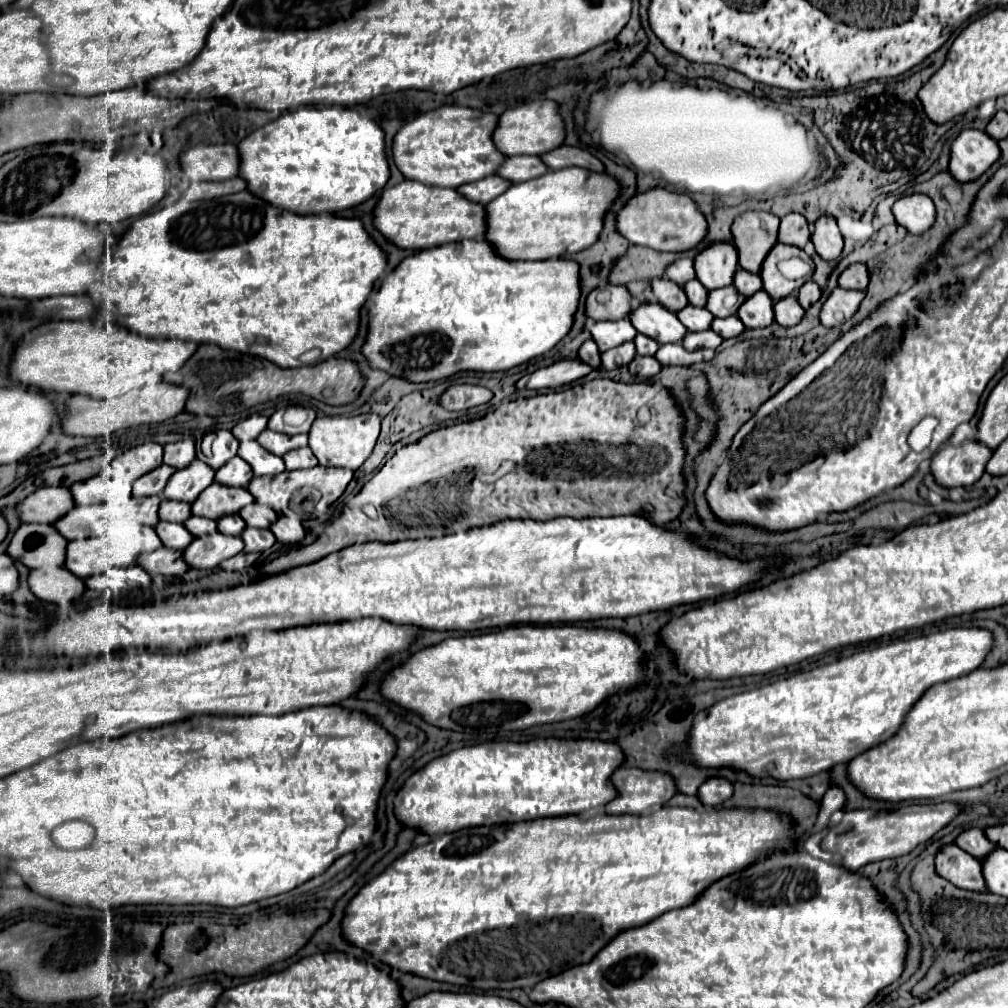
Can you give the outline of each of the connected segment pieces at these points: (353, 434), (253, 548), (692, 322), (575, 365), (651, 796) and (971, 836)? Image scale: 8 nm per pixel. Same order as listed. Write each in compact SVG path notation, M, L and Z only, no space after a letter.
M365 413L357 417L343 417L343 415L317 417L309 431L309 447L313 455L319 459L319 465L347 467L355 471L371 455L379 435L379 425L381 419L375 413Z
M247 527L241 533L241 539L245 543L243 549L245 553L261 553L275 543L275 535L269 529L253 529L253 527Z
M687 305L683 311L677 313L677 317L689 331L711 329L711 323L715 319L715 315L709 315L709 309L701 309L701 307L693 307L693 305Z
M563 359L563 361L555 361L549 367L541 367L533 373L523 375L517 383L515 389L547 389L547 387L561 387L565 383L571 383L587 373L591 373L593 369L589 365L585 365L583 361L577 359Z
M623 767L615 771L613 783L619 789L619 797L605 807L605 813L615 813L615 815L621 813L647 815L657 811L673 795L677 795L677 783L673 775L665 771Z
M969 829L969 831L961 833L955 843L957 843L963 851L967 851L969 855L973 855L973 857L979 859L979 861L983 861L983 859L985 859L991 851L995 851L995 847L997 847L997 845L993 845L993 843L985 837L985 833L983 833L981 829Z

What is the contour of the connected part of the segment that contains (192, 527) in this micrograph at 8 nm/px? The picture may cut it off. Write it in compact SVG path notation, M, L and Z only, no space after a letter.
M189 517L185 523L183 523L189 531L193 531L195 537L201 537L201 535L211 535L213 531L217 531L217 521L213 519L207 519L207 517Z

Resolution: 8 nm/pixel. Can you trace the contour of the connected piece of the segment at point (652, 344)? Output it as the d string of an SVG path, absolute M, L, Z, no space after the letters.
M637 335L633 343L635 343L639 355L655 355L657 349L659 349L659 343L649 339L649 337L645 337L645 335Z

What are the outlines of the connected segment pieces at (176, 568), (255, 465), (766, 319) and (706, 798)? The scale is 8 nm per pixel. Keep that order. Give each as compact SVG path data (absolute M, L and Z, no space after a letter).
M161 547L153 553L147 553L139 559L139 565L151 575L183 575L191 567L185 563L183 553L175 549Z
M245 441L239 445L239 457L245 459L257 477L261 475L279 475L285 471L281 457L265 451L257 441Z
M757 291L751 295L739 309L739 319L745 323L749 329L757 327L767 327L775 321L773 315L773 299L767 291Z
M709 777L701 787L699 787L699 799L703 805L719 805L725 799L729 799L733 795L733 783L729 779L723 777Z

